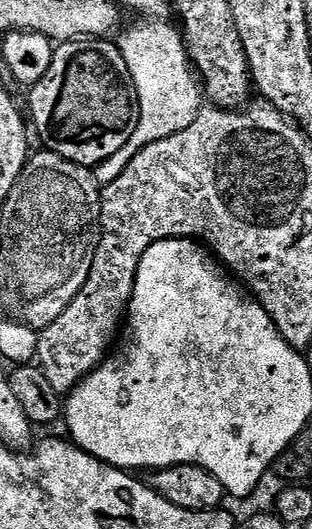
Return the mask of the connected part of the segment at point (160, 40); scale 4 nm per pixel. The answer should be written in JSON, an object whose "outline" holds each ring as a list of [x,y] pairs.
{"outline":[[[140,20],[133,28],[125,27],[119,33],[118,47],[122,58],[126,58],[126,66],[138,94],[140,121],[134,134],[130,134],[130,142],[126,142],[118,154],[96,165],[94,175],[96,183],[101,186],[114,182],[118,174],[126,170],[134,154],[162,138],[170,138],[170,134],[178,134],[178,130],[186,130],[186,126],[190,126],[190,122],[194,122],[200,113],[202,88],[190,67],[183,35],[177,25],[172,24],[163,24],[160,20]]]}

